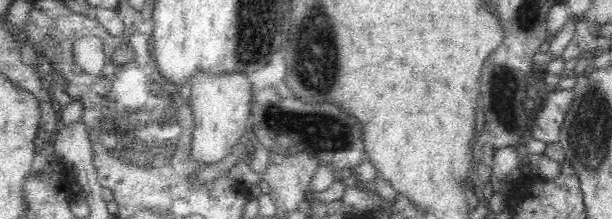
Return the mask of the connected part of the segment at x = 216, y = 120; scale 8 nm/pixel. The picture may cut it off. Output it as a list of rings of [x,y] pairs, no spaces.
[[[196,72],[190,79],[192,117],[194,129],[190,141],[191,158],[201,165],[209,167],[223,161],[232,149],[246,141],[247,117],[250,114],[252,99],[251,79],[242,73],[214,76],[206,72]]]

